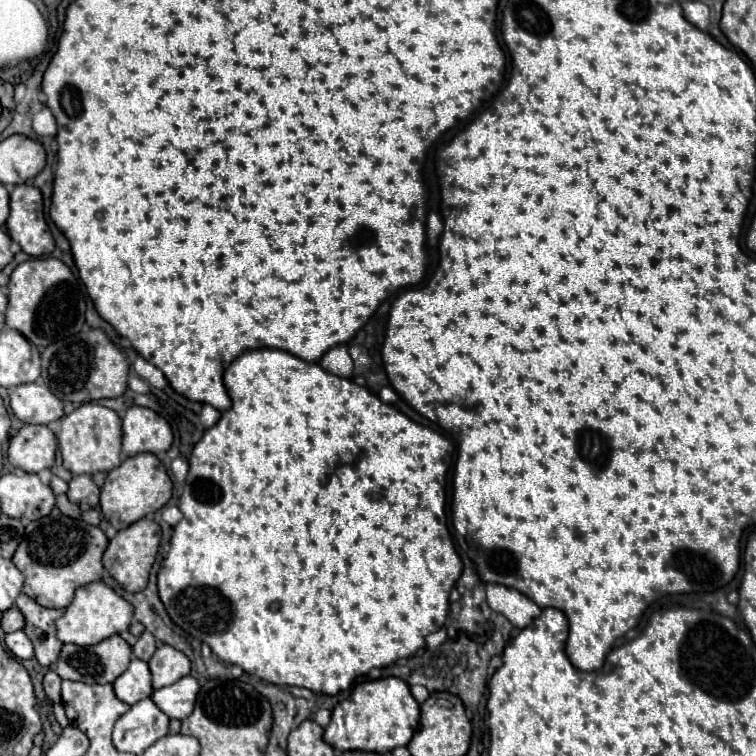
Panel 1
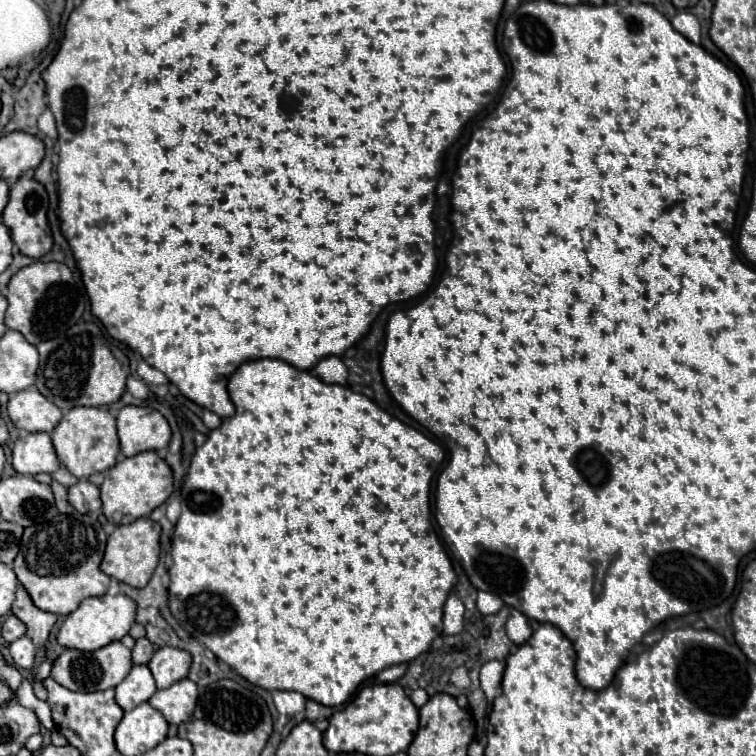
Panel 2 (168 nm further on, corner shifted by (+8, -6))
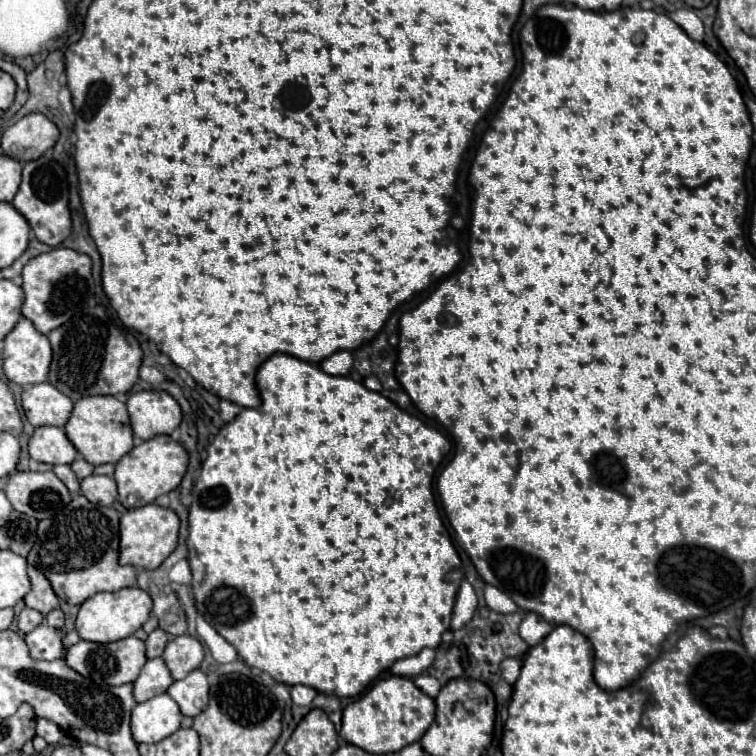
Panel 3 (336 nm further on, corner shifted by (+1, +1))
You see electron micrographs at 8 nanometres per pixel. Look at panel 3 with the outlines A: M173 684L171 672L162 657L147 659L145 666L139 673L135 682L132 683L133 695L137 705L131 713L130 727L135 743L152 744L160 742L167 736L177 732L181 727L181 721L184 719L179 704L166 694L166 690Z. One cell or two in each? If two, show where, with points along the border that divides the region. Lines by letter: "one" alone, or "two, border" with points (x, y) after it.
A: two, border (165, 693), (159, 693), (137, 703)

